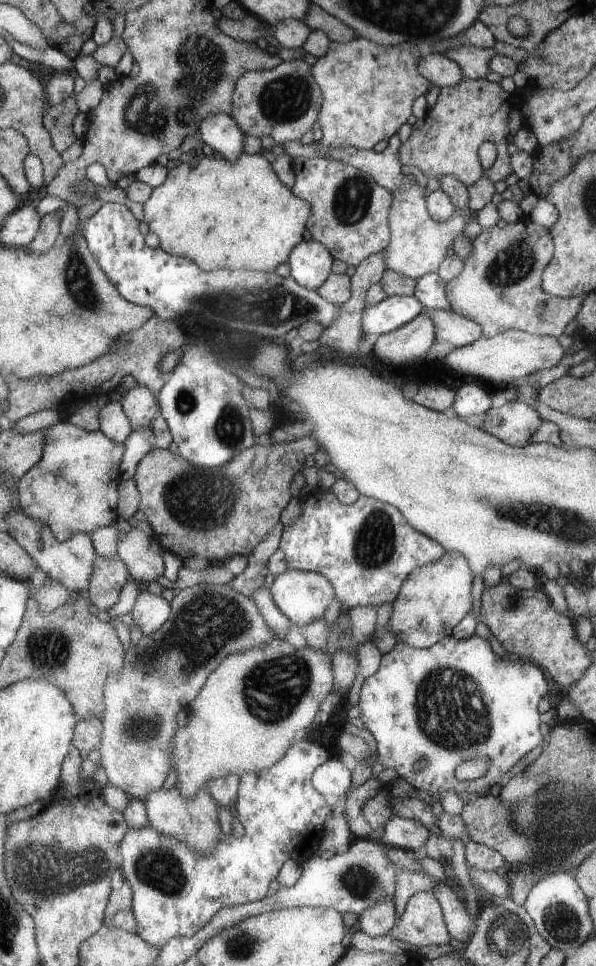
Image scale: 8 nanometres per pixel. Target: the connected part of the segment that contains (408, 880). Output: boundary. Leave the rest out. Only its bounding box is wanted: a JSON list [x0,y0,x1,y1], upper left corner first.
[395,868,435,916]

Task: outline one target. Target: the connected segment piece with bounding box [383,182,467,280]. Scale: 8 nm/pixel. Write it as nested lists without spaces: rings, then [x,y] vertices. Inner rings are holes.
[[[405,182],[395,194],[393,204],[389,212],[389,226],[391,226],[391,242],[383,250],[387,270],[393,270],[401,276],[419,280],[425,274],[435,274],[439,270],[439,264],[447,258],[447,250],[453,246],[455,238],[463,234],[463,228],[467,224],[467,216],[453,214],[445,222],[435,222],[427,212],[427,202],[423,198],[421,188],[417,182],[409,184]]]

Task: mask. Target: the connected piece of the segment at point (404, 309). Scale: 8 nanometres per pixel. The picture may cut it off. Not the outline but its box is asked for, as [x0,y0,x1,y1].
[363,296,423,338]

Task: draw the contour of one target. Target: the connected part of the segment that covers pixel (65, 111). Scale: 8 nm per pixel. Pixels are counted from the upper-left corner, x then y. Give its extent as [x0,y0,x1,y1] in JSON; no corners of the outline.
[43,94,79,154]

